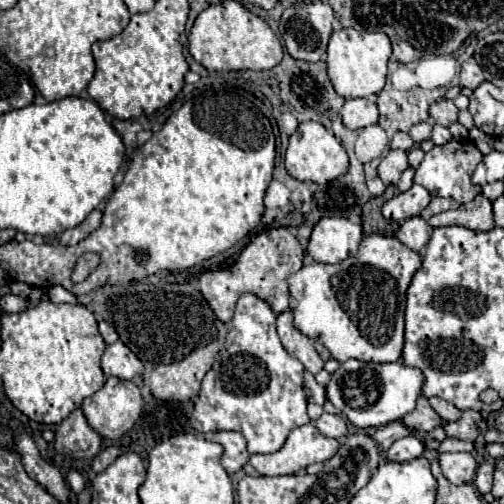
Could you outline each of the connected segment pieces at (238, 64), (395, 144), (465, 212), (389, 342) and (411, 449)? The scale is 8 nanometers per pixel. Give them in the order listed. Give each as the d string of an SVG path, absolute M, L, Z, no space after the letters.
M224 1L204 9L188 35L188 51L208 71L272 69L282 61L284 49L264 19L242 7L238 1Z
M396 133L390 141L390 149L404 149L404 151L410 151L414 147L414 141L408 133Z
M478 195L474 201L460 205L454 211L444 211L428 219L430 227L442 227L442 225L462 225L476 231L490 231L494 229L494 217L492 217L492 203Z
M368 235L358 253L342 263L302 267L290 277L290 295L296 301L294 327L302 335L320 341L340 363L348 359L398 361L404 343L406 287L420 265L420 255L396 237Z
M408 435L408 437L398 439L398 441L390 447L390 449L386 451L386 457L388 457L390 461L402 463L402 461L410 461L410 459L420 457L422 451L424 451L424 443L422 443L418 437Z

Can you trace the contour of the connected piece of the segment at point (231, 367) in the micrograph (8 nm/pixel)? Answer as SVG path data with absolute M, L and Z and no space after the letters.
M246 293L238 299L228 339L210 373L216 373L214 391L204 391L202 381L190 417L190 425L196 431L238 431L248 443L248 453L274 453L284 445L294 427L310 423L302 389L304 367L286 353L276 333L276 313L256 295Z

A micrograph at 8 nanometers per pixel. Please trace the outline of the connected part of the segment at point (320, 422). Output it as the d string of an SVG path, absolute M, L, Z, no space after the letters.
M322 413L316 421L314 421L316 429L320 431L320 435L324 437L334 437L334 439L342 439L346 437L348 429L346 429L346 421L340 415L330 415L330 413Z

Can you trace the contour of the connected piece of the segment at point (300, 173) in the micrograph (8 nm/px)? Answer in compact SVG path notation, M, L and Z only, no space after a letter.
M306 121L306 123L298 125L296 133L290 137L290 145L286 149L284 161L286 161L286 171L294 179L312 181L318 185L336 181L342 175L346 175L346 171L348 171L348 155L346 155L344 147L340 145L340 141L324 125L314 123L314 121Z

